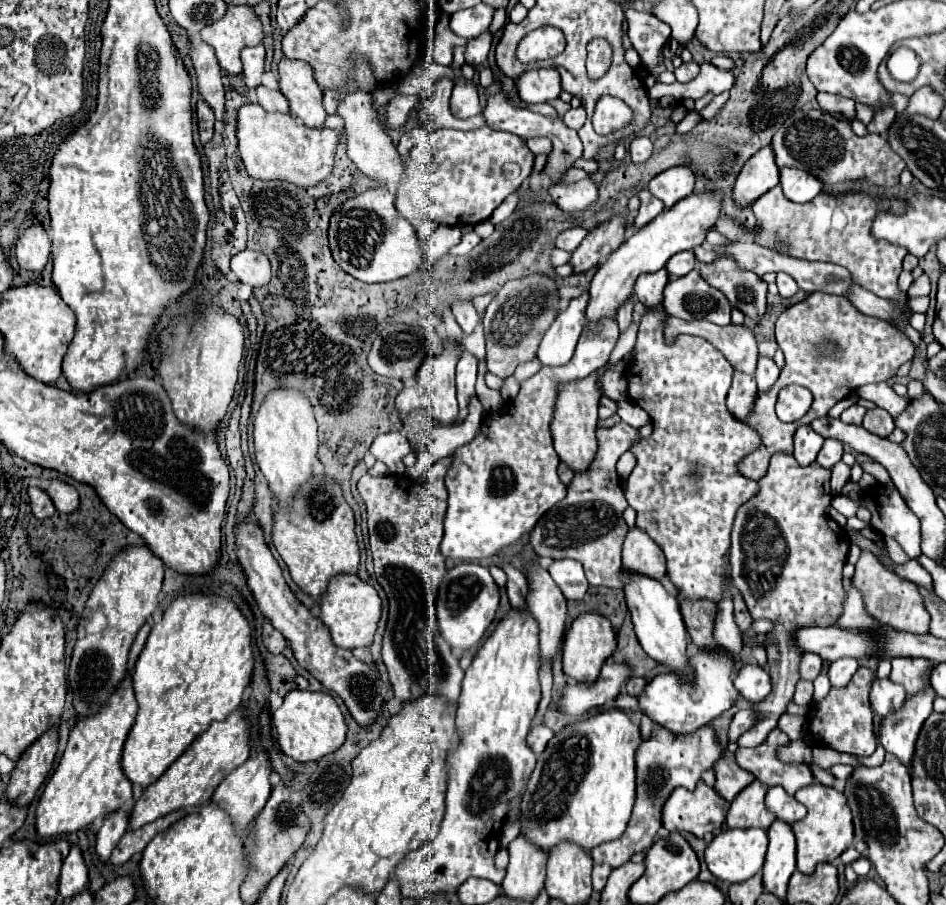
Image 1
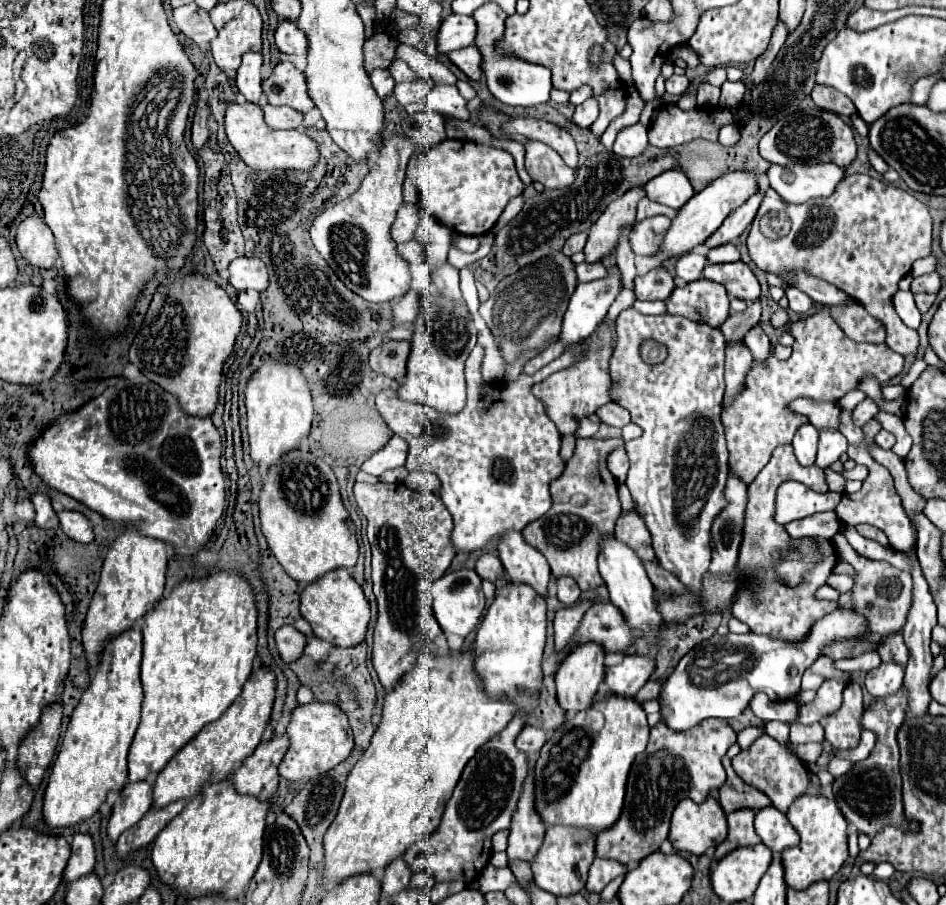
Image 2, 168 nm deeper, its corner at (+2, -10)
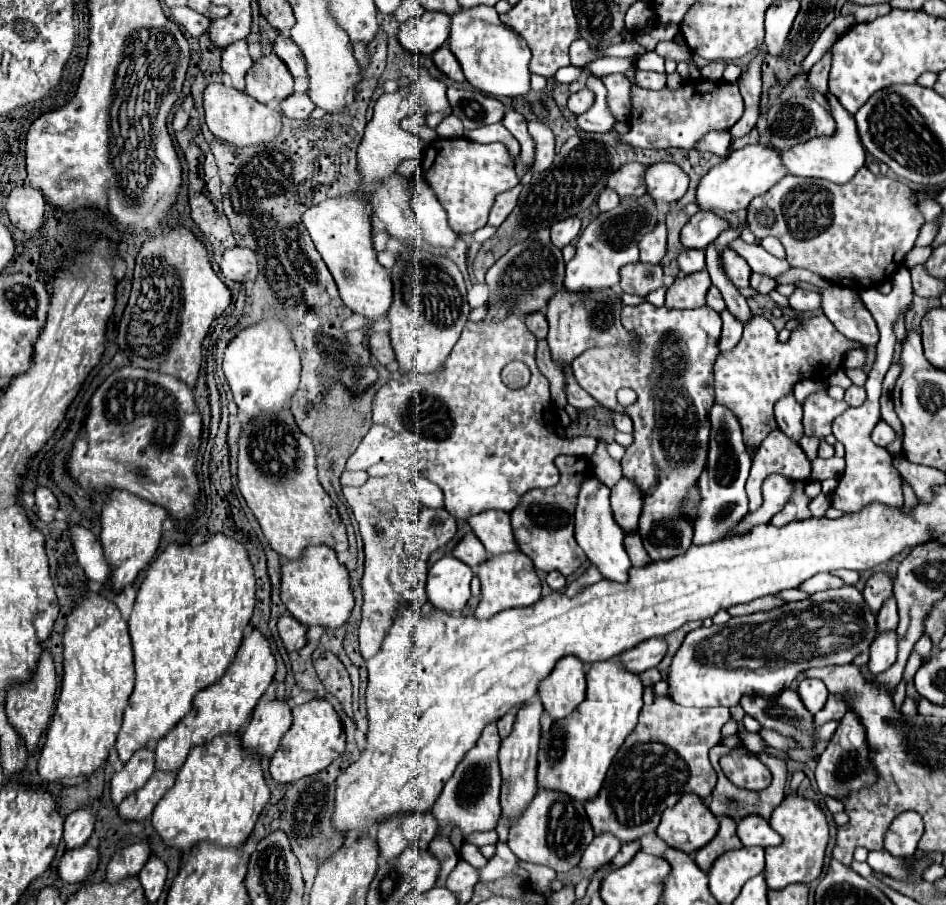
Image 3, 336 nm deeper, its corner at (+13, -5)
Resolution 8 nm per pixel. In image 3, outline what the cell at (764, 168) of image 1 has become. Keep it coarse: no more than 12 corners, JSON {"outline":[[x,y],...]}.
{"outline":[[699,211],[683,227],[685,247],[705,249],[729,219]]}

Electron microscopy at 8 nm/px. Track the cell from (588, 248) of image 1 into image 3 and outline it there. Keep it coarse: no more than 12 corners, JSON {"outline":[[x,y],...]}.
{"outline":[[627,163],[607,183],[621,199],[645,195],[645,165]]}

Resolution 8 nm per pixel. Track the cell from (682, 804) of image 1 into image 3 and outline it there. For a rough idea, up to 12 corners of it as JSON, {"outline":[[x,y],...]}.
{"outline":[[697,795],[663,811],[657,835],[693,853],[719,829]]}

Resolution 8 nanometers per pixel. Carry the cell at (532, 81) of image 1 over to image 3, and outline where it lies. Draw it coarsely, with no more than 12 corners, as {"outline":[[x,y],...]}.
{"outline":[[495,7],[459,9],[449,47],[467,81],[521,97],[531,51]]}

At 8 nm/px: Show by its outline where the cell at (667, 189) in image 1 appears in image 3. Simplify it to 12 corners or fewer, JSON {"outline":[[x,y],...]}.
{"outline":[[675,163],[647,167],[645,183],[657,203],[685,195],[689,177]]}

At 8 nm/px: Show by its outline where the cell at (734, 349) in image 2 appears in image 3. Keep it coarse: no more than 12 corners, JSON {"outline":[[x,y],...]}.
{"outline":[[723,311],[719,351],[733,349],[741,339],[743,325]]}

